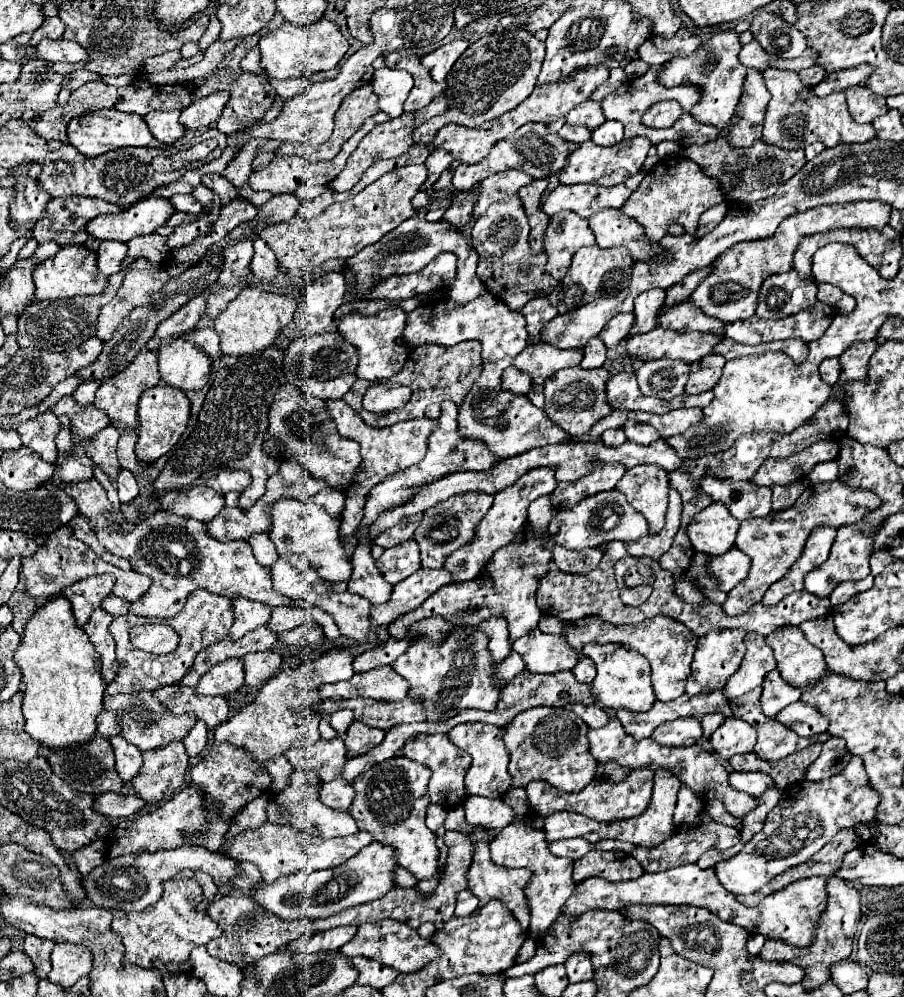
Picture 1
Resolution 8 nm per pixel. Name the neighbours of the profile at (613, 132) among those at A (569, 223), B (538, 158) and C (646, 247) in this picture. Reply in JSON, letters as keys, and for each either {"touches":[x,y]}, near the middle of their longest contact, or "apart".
{"A":"apart","B":"apart","C":"apart"}

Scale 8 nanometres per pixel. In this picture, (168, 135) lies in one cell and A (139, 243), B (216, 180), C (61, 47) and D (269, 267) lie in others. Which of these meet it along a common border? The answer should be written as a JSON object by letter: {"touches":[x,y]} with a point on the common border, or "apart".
{"A":"apart","B":"apart","C":"apart","D":"apart"}

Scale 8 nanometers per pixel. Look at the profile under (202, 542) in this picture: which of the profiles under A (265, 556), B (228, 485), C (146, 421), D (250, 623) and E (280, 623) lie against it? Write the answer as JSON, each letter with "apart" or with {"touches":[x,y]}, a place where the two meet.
{"A":{"touches":[255,557]},"B":"apart","C":"apart","D":{"touches":[252,600]},"E":{"touches":[283,606]}}

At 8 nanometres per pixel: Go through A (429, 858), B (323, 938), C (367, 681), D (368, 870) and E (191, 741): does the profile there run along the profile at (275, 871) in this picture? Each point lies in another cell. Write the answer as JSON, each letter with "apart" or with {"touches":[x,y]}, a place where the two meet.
{"A":{"touches":[367,832]},"B":"apart","C":"apart","D":{"touches":[290,874]},"E":"apart"}

